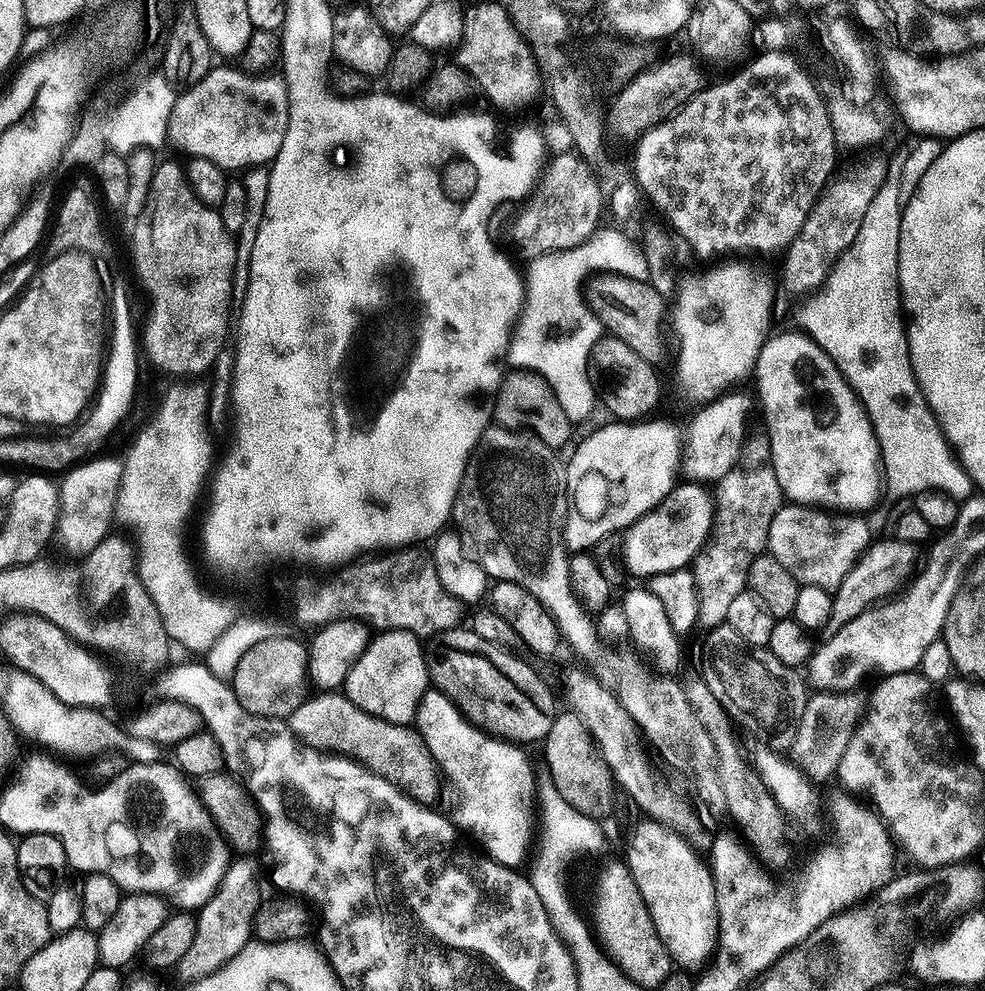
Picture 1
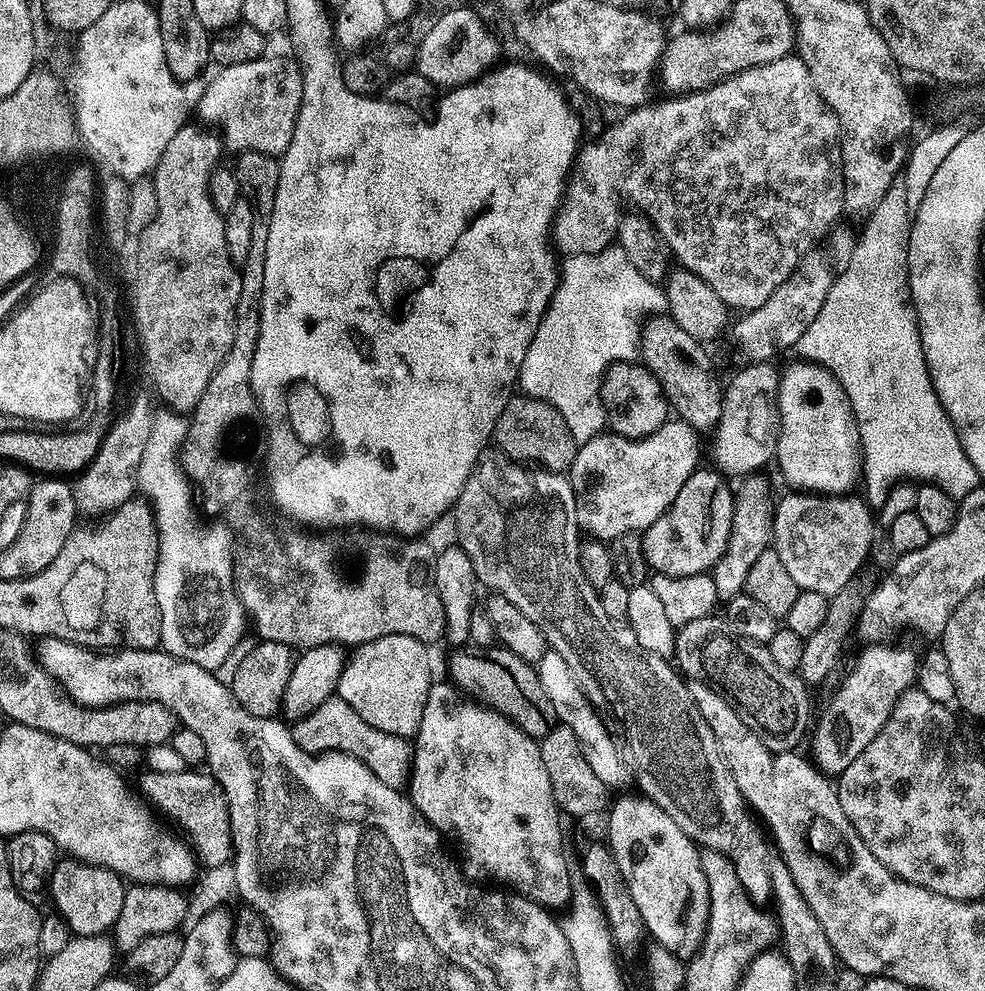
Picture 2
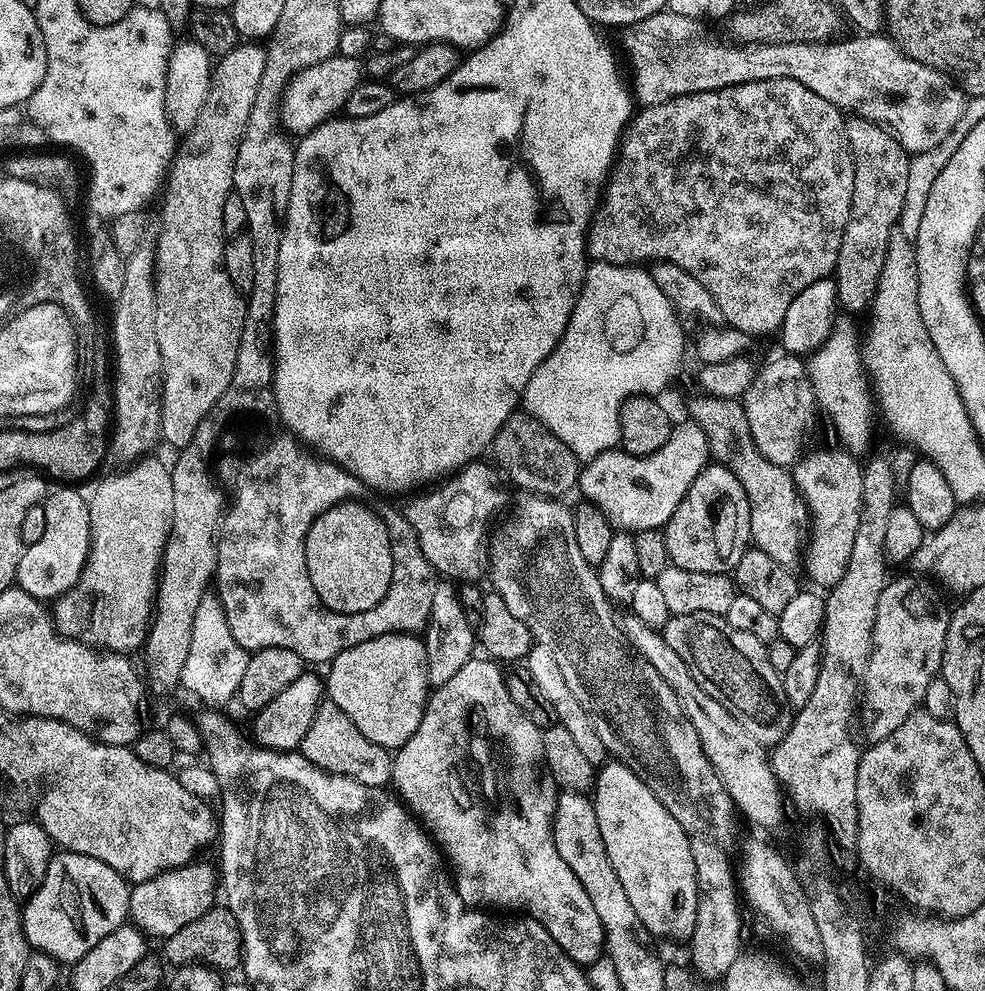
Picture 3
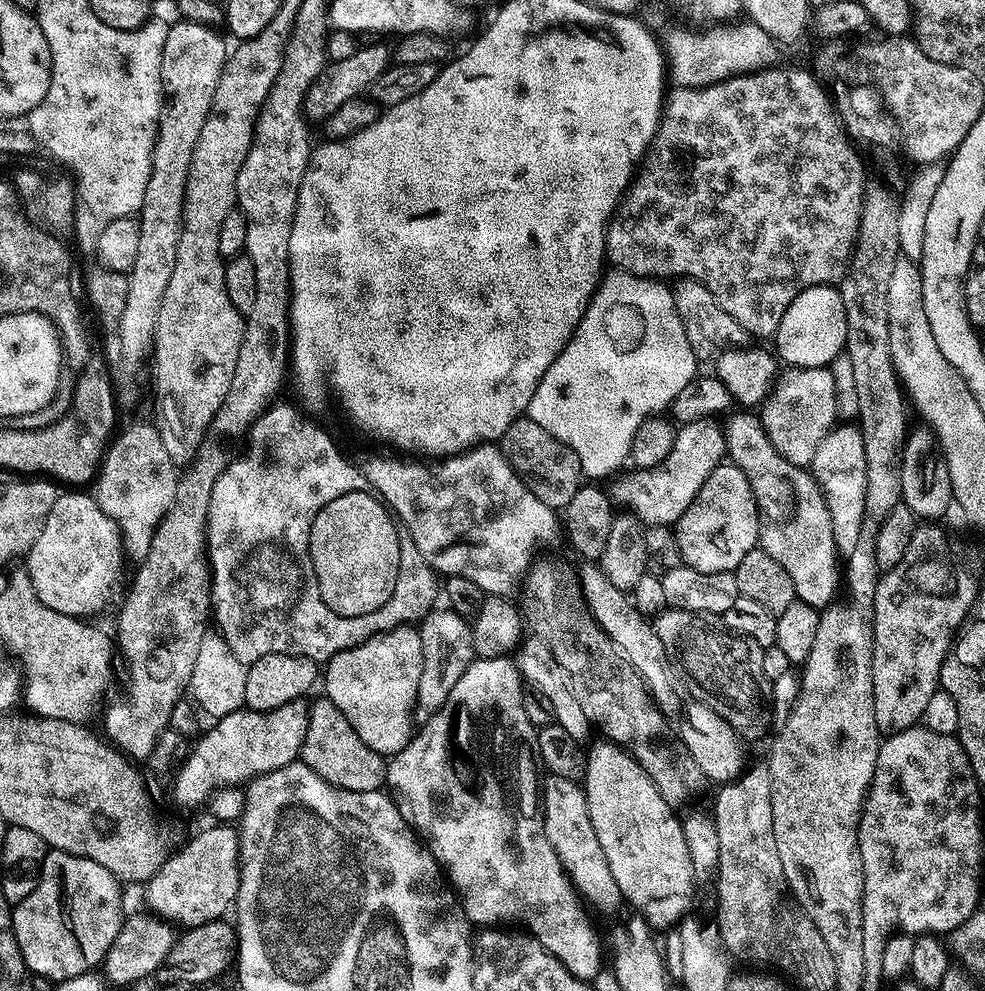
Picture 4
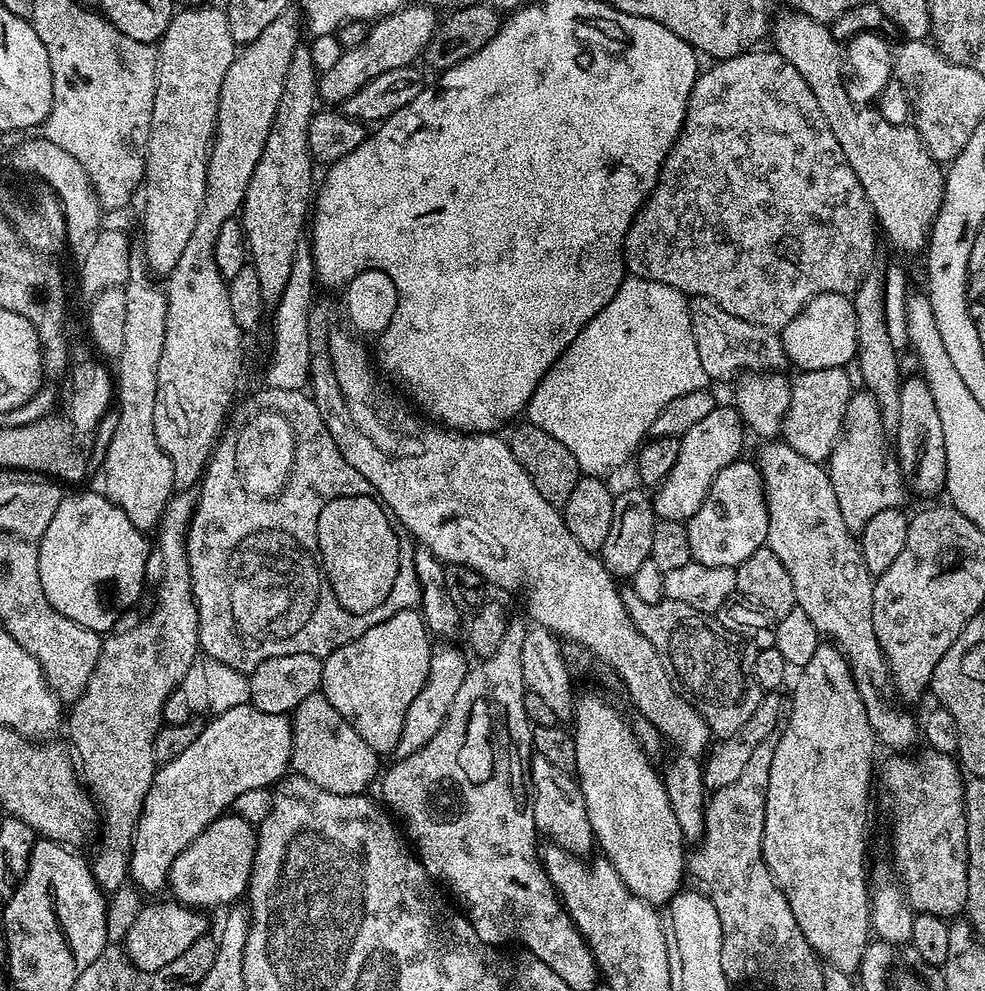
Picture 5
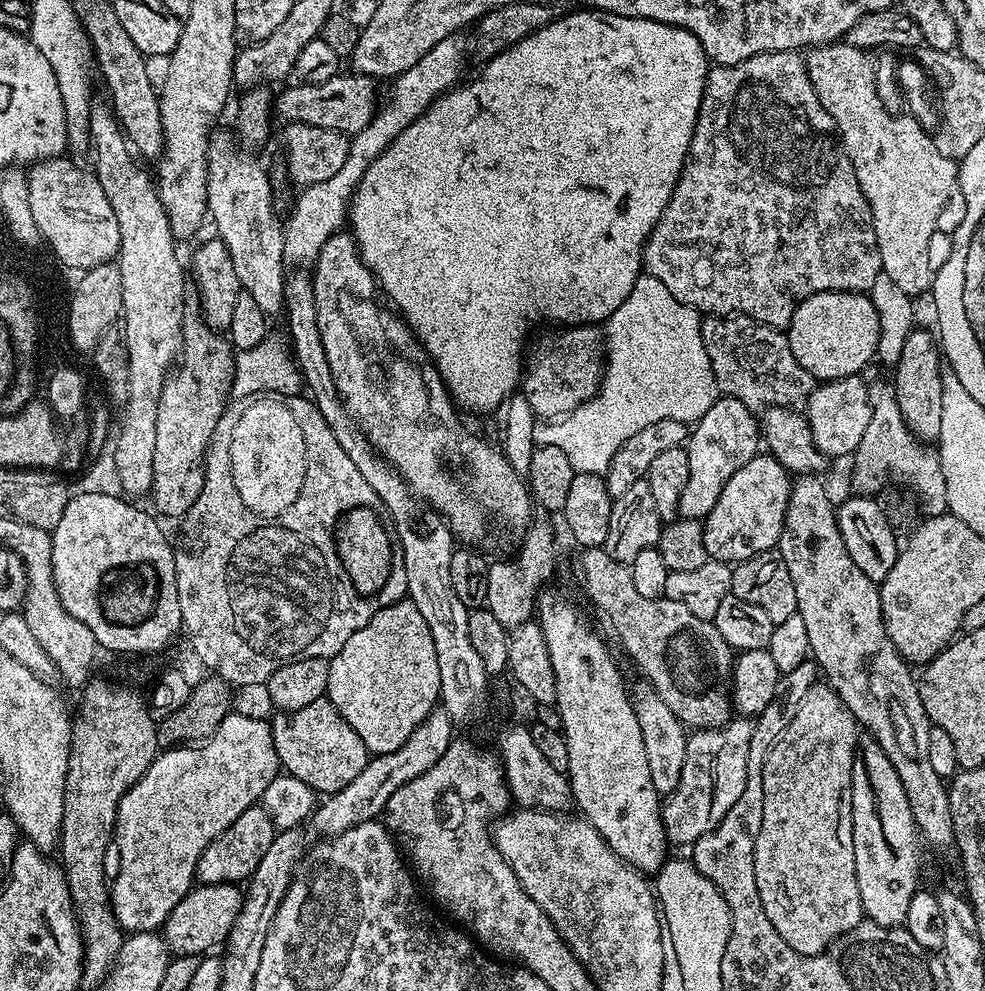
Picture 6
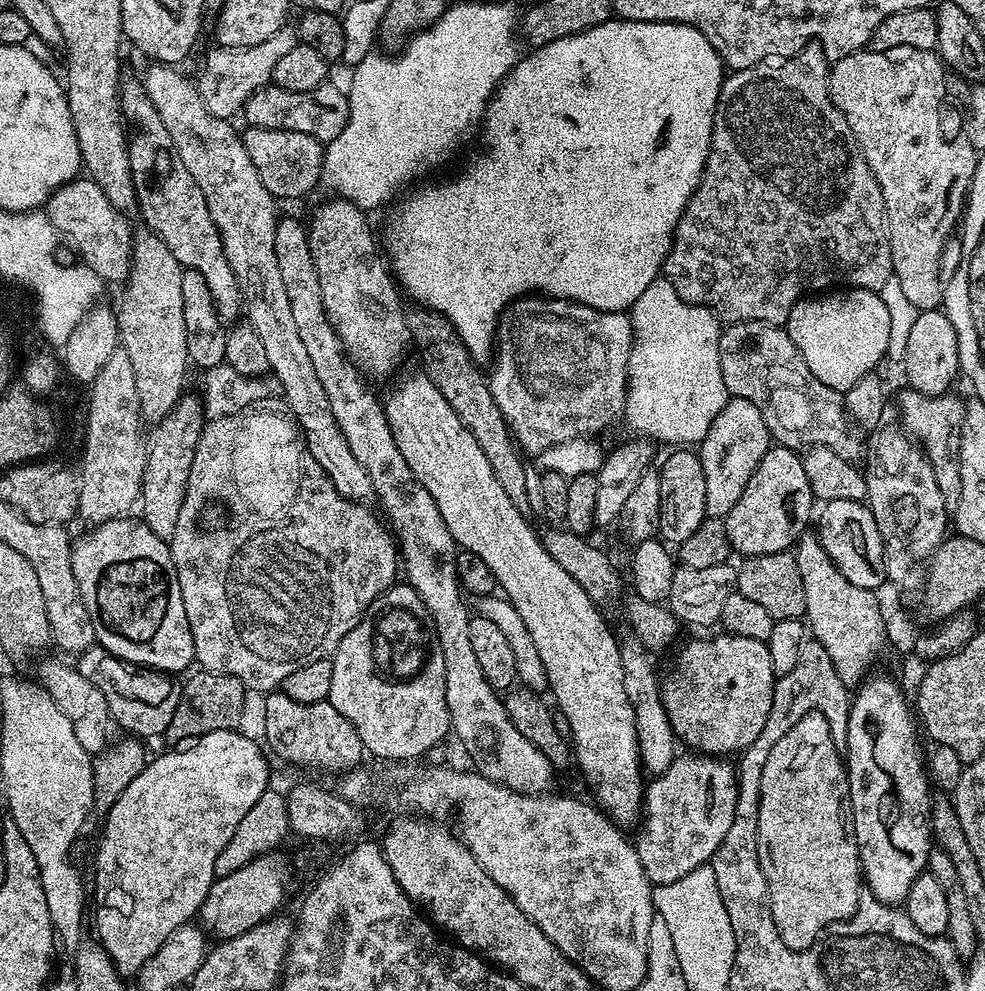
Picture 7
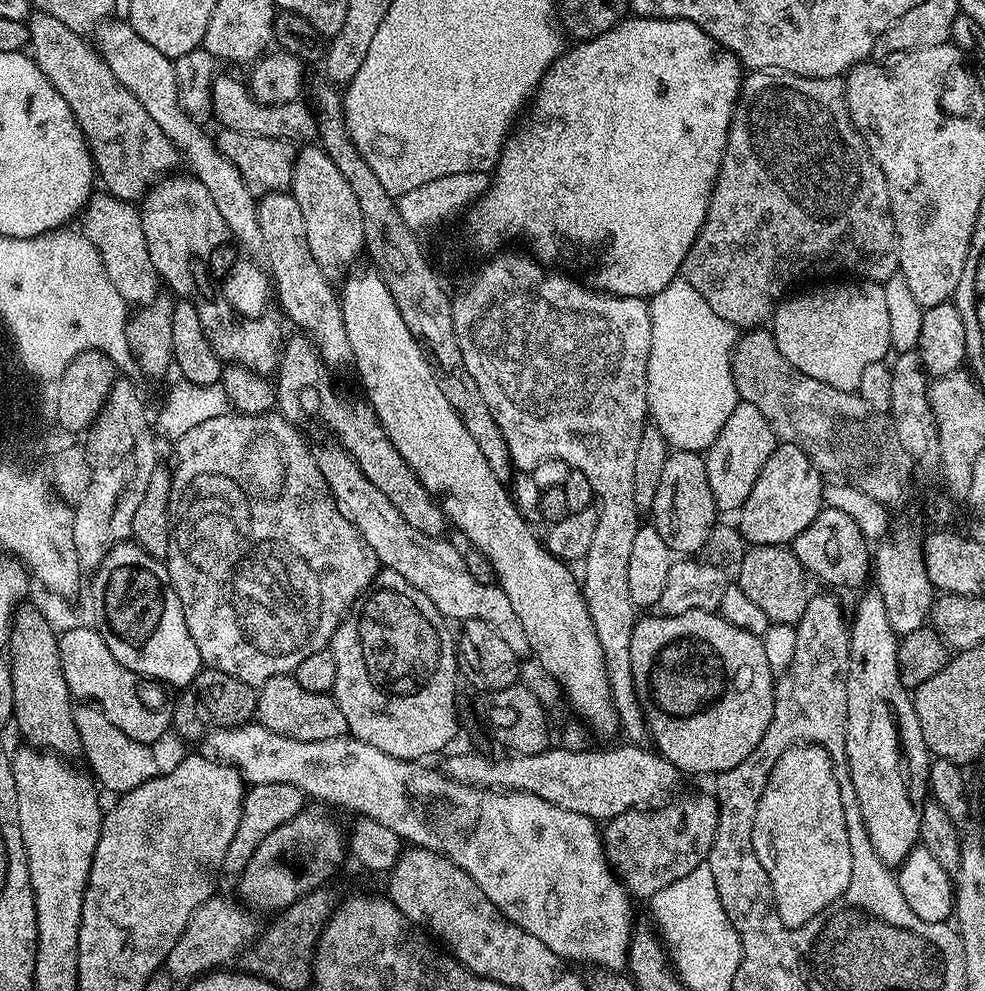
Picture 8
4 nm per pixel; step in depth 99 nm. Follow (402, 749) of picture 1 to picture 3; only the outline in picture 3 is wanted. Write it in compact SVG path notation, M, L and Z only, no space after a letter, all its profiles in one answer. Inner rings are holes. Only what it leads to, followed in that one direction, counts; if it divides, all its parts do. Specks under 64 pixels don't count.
M325 699L320 705L318 714L314 714L314 722L310 722L310 730L306 730L306 738L302 738L298 749L301 756L327 772L339 776L349 776L366 786L384 788L392 784L393 753L387 748L378 746L378 742L370 742L333 700Z

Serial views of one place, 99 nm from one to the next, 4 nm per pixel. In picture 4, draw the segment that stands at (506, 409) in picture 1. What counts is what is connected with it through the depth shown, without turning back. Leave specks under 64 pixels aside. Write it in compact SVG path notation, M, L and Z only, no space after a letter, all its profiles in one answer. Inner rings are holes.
M527 418L516 419L506 434L500 437L498 447L504 453L506 462L510 462L512 469L522 478L524 485L553 510L563 510L570 498L574 498L574 494L582 487L578 454L558 442L558 438L546 434L538 422Z

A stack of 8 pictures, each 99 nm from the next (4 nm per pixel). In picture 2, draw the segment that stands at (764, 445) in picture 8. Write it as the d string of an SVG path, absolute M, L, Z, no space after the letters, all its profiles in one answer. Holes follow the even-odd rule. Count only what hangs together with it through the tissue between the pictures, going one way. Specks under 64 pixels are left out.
M670 418L657 432L641 440L627 440L615 434L601 434L579 445L570 469L576 499L577 525L589 537L605 542L614 541L619 536L643 533L644 529L650 527L668 509L670 502L678 498L678 490L682 490L686 478L690 478L690 474L696 471L701 463L700 440L701 437L686 421Z

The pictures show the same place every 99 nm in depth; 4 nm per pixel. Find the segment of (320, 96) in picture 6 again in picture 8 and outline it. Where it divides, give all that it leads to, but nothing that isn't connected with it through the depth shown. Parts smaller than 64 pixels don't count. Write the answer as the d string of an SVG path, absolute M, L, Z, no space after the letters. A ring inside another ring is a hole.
M217 75L212 82L212 116L227 131L269 136L275 140L312 142L318 136L318 117L311 107L304 105L303 99L266 104L252 95L247 83L235 80L232 76Z

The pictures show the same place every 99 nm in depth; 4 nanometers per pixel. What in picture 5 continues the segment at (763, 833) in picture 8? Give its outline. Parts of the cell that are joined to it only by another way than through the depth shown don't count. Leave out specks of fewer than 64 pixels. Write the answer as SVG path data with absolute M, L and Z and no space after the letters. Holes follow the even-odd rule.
M821 642L818 650L814 650L814 658L806 662L806 666L799 669L796 689L792 692L792 709L787 709L786 719L782 724L782 731L775 737L772 748L772 760L768 763L768 797L766 798L766 818L764 819L764 837L762 850L764 861L770 870L772 879L788 896L788 905L806 938L806 942L817 957L823 958L831 967L852 974L859 969L863 960L864 949L870 943L870 929L864 924L864 915L870 911L870 883L868 872L864 869L864 827L868 824L868 799L870 793L864 788L864 724L866 706L858 694L858 686L852 677L852 668L843 652L831 642Z

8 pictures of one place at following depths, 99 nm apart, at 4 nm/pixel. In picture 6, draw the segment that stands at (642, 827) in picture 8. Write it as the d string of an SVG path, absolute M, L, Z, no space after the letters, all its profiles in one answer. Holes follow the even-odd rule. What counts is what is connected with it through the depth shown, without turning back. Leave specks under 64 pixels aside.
M733 718L723 728L701 728L689 735L680 785L667 793L662 804L664 832L673 845L691 846L707 832L713 832L722 818L730 814L734 802L742 798L748 777L750 742L755 729L751 719Z

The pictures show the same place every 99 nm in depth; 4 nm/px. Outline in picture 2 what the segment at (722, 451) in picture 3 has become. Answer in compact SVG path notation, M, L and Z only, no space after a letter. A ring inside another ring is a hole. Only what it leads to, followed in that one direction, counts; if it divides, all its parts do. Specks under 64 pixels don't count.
M664 318L642 336L642 364L658 378L664 396L668 399L668 407L679 419L688 423L698 434L711 433L720 423L723 414L724 388L722 380L716 377L712 369L709 350L703 343L690 337L671 318Z

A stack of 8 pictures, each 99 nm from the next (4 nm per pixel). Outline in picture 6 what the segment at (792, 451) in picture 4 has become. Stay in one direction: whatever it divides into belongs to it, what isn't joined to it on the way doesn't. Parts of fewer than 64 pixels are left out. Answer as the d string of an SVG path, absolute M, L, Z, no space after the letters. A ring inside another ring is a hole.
M857 374L813 387L806 401L806 415L810 430L813 432L813 440L825 457L851 457L853 454L848 448L855 452L862 442L862 434L866 434L866 426L870 426L872 417L868 380L863 375Z

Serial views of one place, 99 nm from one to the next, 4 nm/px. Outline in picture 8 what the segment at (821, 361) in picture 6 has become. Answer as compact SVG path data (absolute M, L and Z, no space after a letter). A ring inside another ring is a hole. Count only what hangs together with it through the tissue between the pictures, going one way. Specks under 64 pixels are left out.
M859 278L853 281L853 284L828 284L813 292L789 295L777 304L770 321L774 342L778 350L782 350L782 358L786 358L790 366L810 378L818 378L818 382L826 382L847 392L856 392L866 366L881 363L885 359L884 355L889 354L891 349L889 307L886 306L883 283Z

